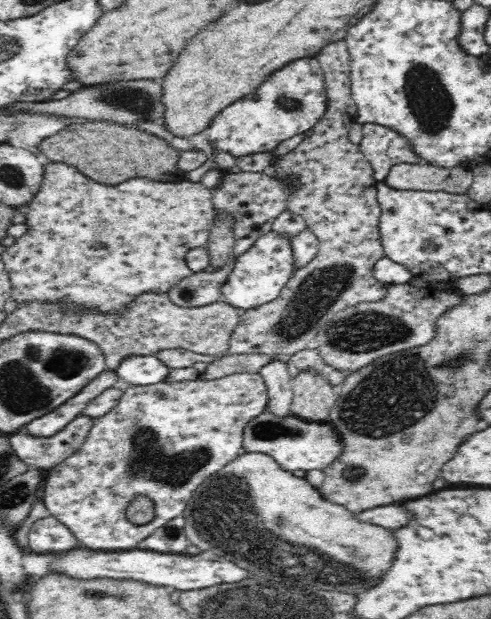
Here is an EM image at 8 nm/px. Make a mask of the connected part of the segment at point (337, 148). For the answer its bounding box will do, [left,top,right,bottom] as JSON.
[227,40,393,356]

